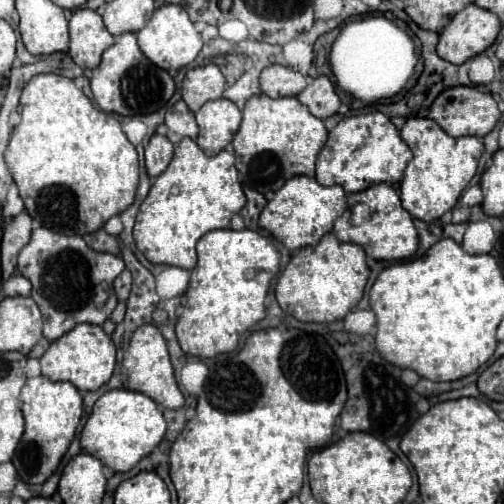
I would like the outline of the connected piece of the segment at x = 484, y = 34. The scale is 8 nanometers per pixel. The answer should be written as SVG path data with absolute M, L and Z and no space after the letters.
M470 3L440 33L436 52L444 61L460 65L488 49L496 41L500 27L502 23L494 13Z

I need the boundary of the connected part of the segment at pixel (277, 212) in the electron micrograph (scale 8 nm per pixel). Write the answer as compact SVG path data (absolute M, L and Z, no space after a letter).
M298 175L288 179L276 193L274 199L268 201L264 211L260 213L260 227L270 231L286 249L302 249L308 245L316 245L326 233L332 231L334 221L346 211L346 193L340 185L324 187L318 185L316 179L306 175Z

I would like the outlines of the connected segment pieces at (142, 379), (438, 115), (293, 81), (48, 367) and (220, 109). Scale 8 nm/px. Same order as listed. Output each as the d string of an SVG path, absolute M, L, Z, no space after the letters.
M142 325L134 331L130 347L122 361L122 375L126 377L126 387L148 395L152 401L166 409L178 409L184 405L184 395L178 389L174 369L168 357L168 347L162 333L154 325Z
M456 85L456 87L444 89L436 97L436 101L430 107L428 117L434 119L450 137L464 137L464 135L484 137L494 129L494 125L500 121L502 113L490 93L486 93L474 85Z
M270 65L260 73L260 89L272 99L298 95L308 85L308 79L284 65Z
M76 325L70 333L52 341L48 351L40 359L42 375L50 381L70 381L80 391L96 391L102 387L114 371L116 365L116 347L112 339L98 325Z
M216 99L204 103L196 111L196 123L200 127L198 133L198 147L206 155L220 153L234 137L242 121L240 109L228 99Z

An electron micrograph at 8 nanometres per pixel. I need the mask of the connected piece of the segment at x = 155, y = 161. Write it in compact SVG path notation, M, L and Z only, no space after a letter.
M152 135L146 145L146 171L150 179L156 179L170 163L174 143L164 135Z

